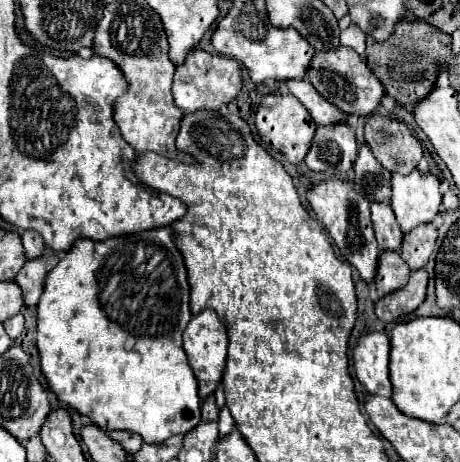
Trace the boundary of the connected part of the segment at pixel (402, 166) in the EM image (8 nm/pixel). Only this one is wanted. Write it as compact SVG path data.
M372 113L364 123L364 137L378 163L388 171L406 175L422 159L420 141L396 117Z

